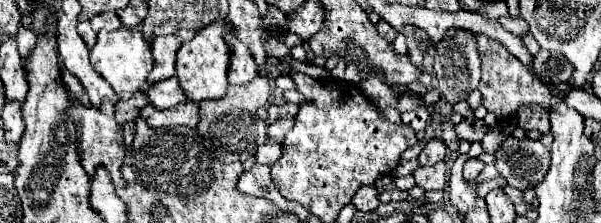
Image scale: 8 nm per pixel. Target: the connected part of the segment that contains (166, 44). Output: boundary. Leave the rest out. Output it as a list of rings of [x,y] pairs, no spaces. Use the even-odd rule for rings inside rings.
[[[159,36],[151,42],[151,54],[153,54],[155,66],[147,78],[149,86],[153,86],[155,82],[161,82],[163,78],[175,76],[175,54],[179,46],[181,42],[175,36]]]

